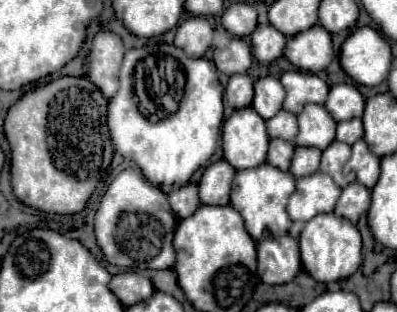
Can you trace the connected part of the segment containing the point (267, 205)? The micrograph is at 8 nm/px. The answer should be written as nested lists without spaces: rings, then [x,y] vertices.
[[[263,163],[255,169],[243,169],[235,173],[231,185],[231,207],[241,213],[245,229],[255,241],[263,239],[265,229],[269,231],[269,235],[285,235],[291,227],[291,219],[287,217],[287,201],[293,191],[295,179],[291,177],[291,173],[283,173],[269,163]]]

